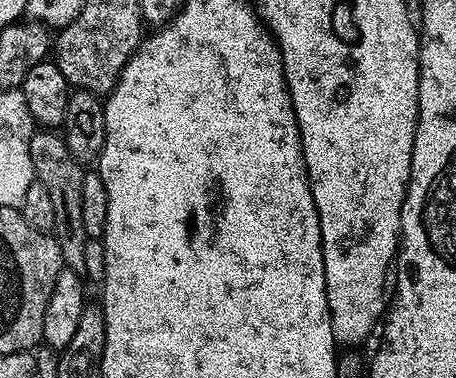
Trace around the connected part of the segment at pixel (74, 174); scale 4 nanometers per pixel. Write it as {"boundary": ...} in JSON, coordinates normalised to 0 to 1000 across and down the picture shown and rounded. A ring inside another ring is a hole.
{"boundary":[[[83,344],[66,368],[66,405],[75,442],[75,474],[86,476],[114,521],[114,622],[132,651],[138,701],[151,717],[184,722],[184,651],[191,640],[184,585],[175,558],[180,497],[189,455],[182,437],[149,397],[143,368],[118,344]]]}

